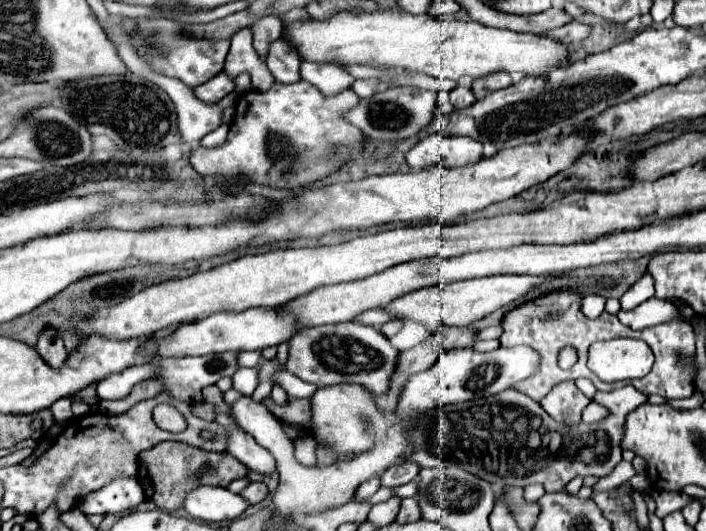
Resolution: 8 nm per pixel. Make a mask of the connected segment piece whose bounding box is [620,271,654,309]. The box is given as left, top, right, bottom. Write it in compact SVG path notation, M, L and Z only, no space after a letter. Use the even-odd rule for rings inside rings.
M646 271L646 273L620 297L622 309L634 309L636 305L640 305L642 301L650 299L652 295L654 295L654 277Z

